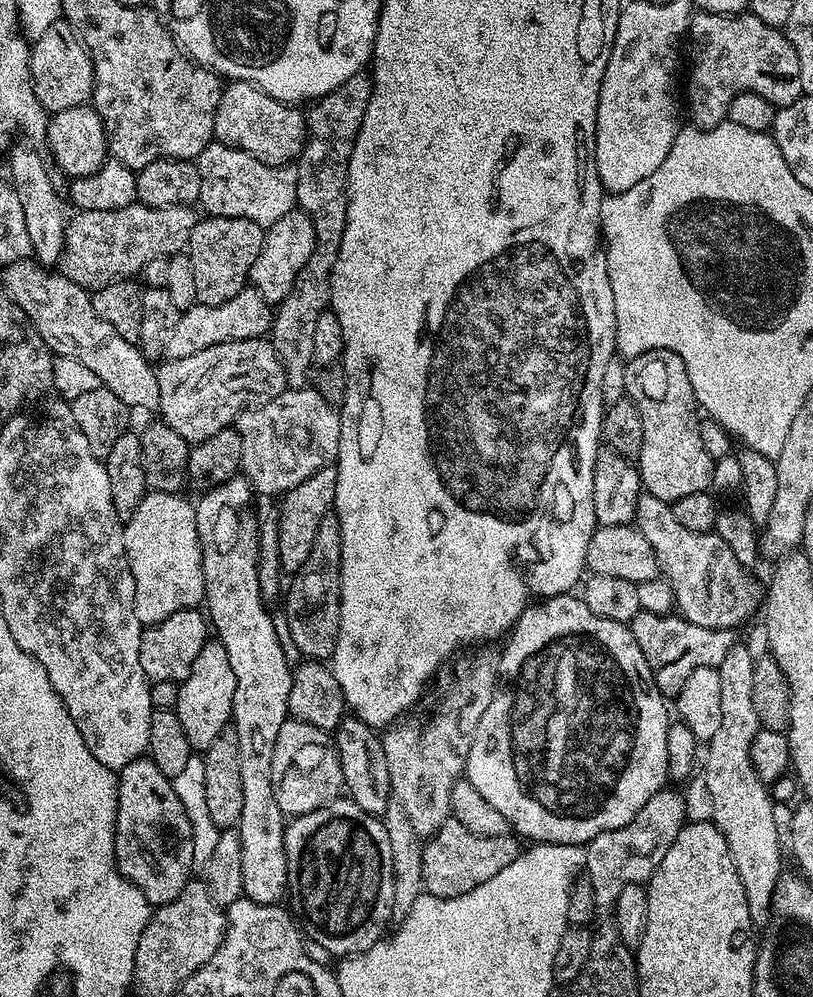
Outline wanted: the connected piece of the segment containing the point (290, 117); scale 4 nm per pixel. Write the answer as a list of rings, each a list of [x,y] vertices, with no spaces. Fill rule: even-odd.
[[[232,80],[220,93],[220,109],[214,118],[213,137],[221,144],[242,150],[258,162],[283,168],[300,159],[300,151],[309,143],[308,122],[303,111],[296,106],[275,100],[244,80]]]

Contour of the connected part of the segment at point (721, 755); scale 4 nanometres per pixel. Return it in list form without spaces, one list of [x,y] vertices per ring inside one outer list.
[[[744,642],[733,643],[726,658],[722,658],[719,666],[722,678],[722,726],[718,726],[718,734],[707,741],[708,761],[704,764],[702,775],[713,800],[711,823],[726,838],[726,846],[746,894],[748,917],[752,922],[767,922],[772,918],[774,890],[782,875],[782,832],[776,829],[776,816],[772,813],[774,801],[769,789],[758,778],[748,754],[754,734],[761,729],[758,716],[754,714],[753,699],[750,698],[754,664],[748,645]]]

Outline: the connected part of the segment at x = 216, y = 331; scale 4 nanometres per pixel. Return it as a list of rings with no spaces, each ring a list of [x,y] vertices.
[[[245,286],[238,294],[234,294],[234,298],[218,306],[208,308],[205,304],[195,303],[192,307],[181,311],[178,326],[174,326],[174,335],[170,337],[170,342],[166,342],[164,356],[170,360],[190,358],[190,354],[198,354],[198,350],[206,350],[222,342],[258,340],[267,337],[272,330],[273,315],[273,305],[251,286]]]

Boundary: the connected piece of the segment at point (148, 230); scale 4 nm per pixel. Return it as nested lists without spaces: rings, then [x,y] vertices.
[[[139,202],[126,206],[122,210],[77,211],[76,217],[73,220],[71,217],[64,229],[64,253],[60,256],[59,275],[66,277],[70,282],[80,284],[87,290],[101,288],[111,280],[135,277],[141,266],[150,262],[150,258],[174,256],[187,249],[188,239],[192,236],[194,226],[198,223],[198,216],[195,216],[192,211],[193,209],[188,206],[147,208],[145,204]]]

